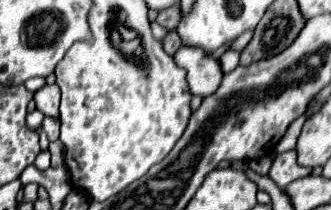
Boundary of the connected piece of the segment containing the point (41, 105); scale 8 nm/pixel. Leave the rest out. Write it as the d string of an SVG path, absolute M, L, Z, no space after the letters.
M44 85L40 91L34 93L34 101L38 111L50 117L58 117L58 105L60 105L60 87L54 85Z

